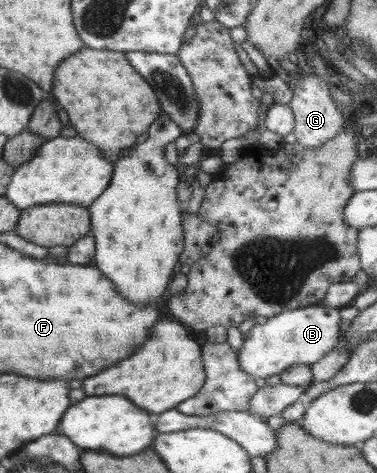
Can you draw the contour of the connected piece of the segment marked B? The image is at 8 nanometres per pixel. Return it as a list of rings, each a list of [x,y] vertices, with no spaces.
[[[315,304],[305,308],[291,308],[267,319],[264,324],[257,324],[245,336],[237,350],[239,367],[253,375],[253,378],[264,378],[279,375],[291,365],[311,365],[321,360],[337,344],[341,330],[340,308]]]

